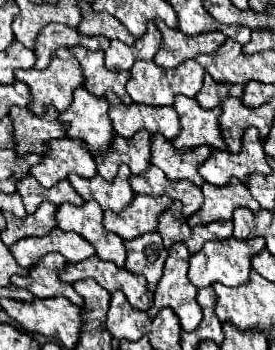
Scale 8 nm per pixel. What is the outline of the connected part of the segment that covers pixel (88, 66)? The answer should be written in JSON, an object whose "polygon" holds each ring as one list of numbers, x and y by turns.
{"polygon":[[73,47,71,53,77,57,79,65,83,67,83,75,87,79,85,89,91,95,103,99,107,89,109,89,109,91,115,91,117,97,125,105,133,103,129,93,125,91,125,85,127,85,131,75,127,71,109,71,109,69,105,69,103,51,89,51,89,49,83,49,83,47]]}

